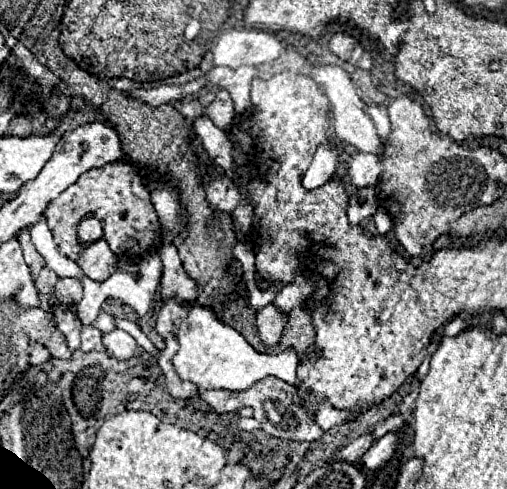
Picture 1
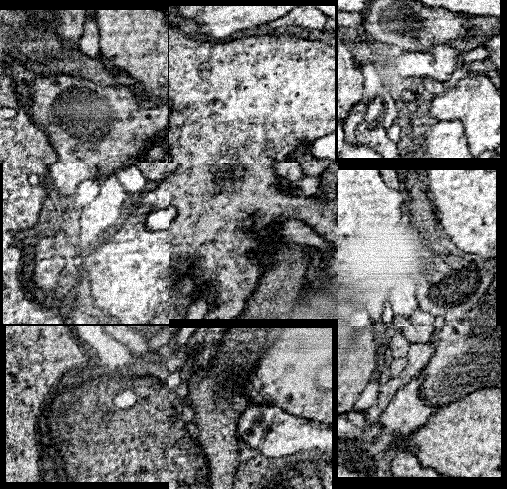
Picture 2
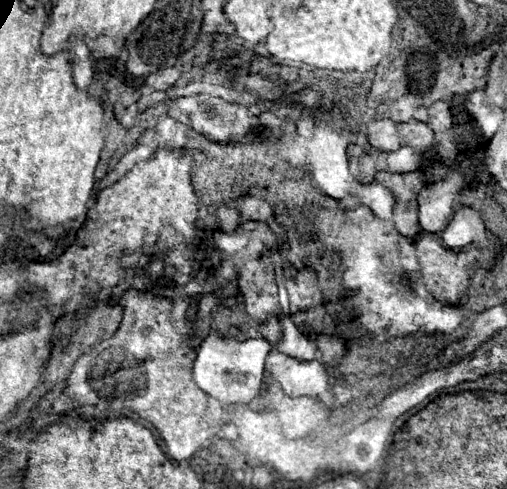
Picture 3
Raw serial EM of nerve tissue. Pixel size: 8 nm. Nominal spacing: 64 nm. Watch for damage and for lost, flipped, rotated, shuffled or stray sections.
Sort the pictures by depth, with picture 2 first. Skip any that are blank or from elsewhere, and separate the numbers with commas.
2, 1, 3

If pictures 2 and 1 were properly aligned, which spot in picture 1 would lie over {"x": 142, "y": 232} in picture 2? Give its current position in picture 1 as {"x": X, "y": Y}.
{"x": 321, "y": 147}

